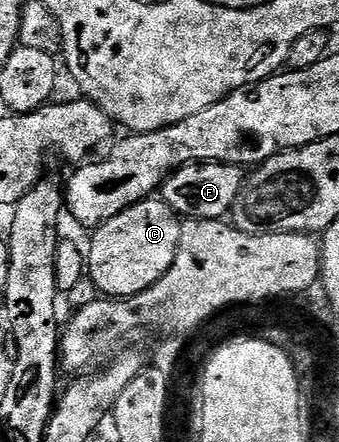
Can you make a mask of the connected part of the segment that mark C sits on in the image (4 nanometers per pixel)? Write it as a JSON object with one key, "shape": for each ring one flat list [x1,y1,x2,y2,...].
{"shape":[[162,199,138,201,133,207,121,211,121,215,113,215,104,225,98,226,91,237,91,250,86,250,87,273,91,282,104,298,132,297,157,283,169,271,173,259,177,255,179,242,180,218,174,209,169,208]]}

